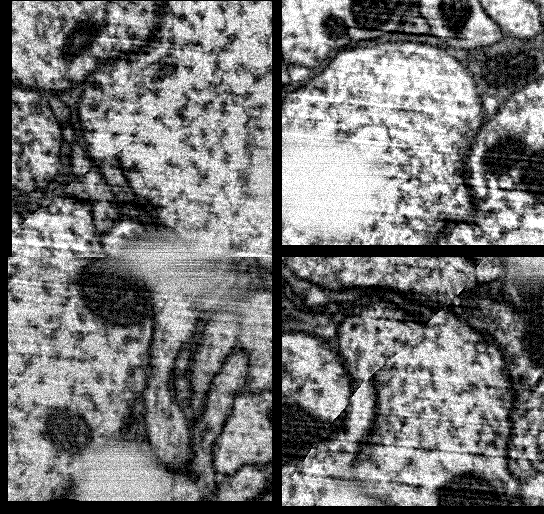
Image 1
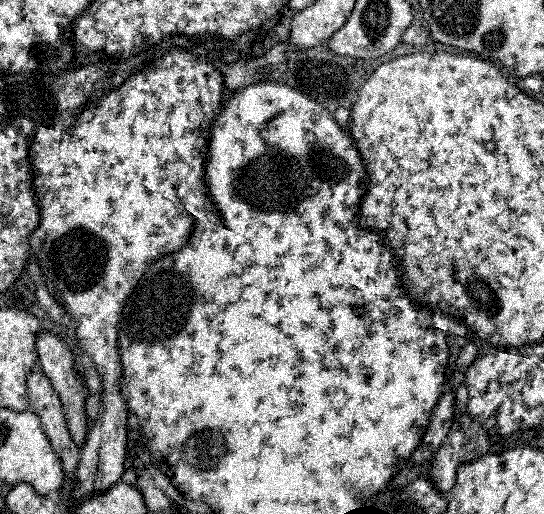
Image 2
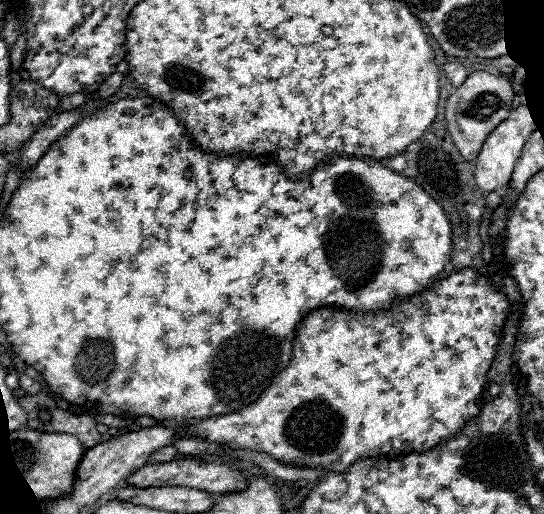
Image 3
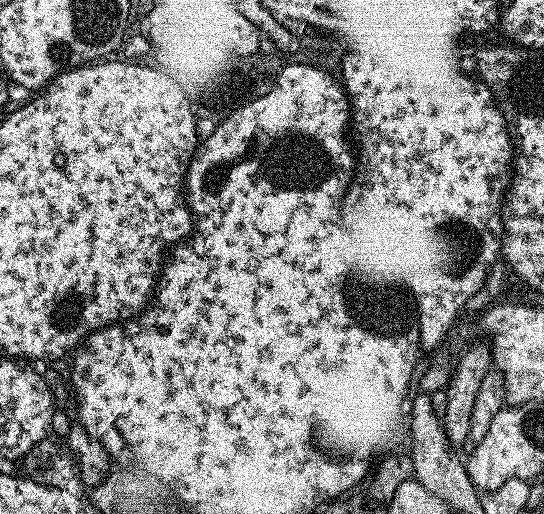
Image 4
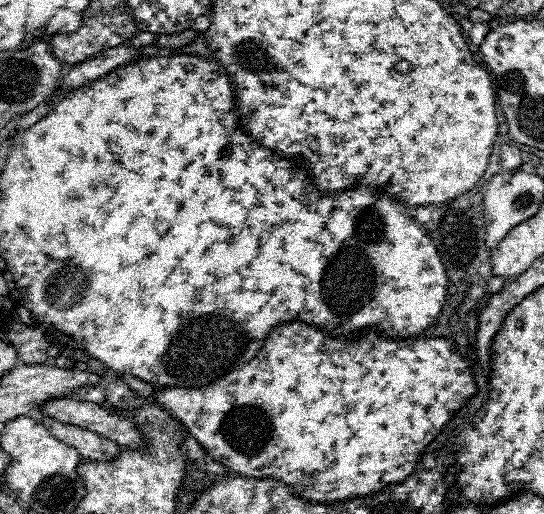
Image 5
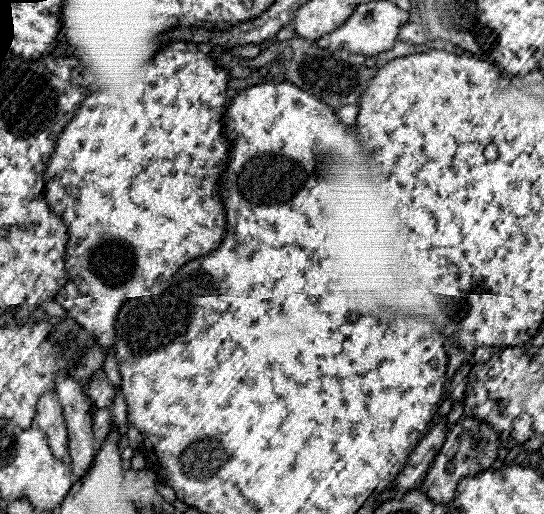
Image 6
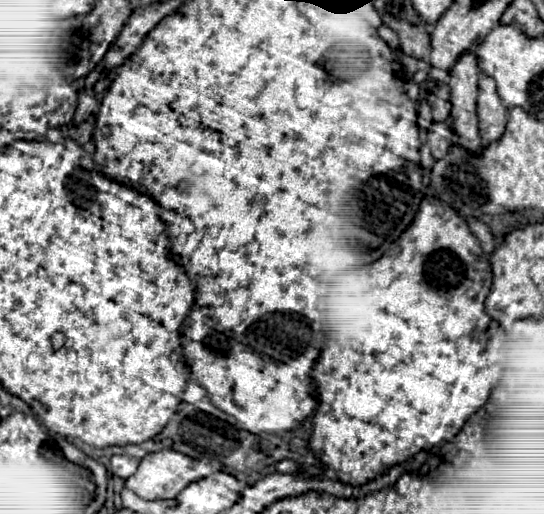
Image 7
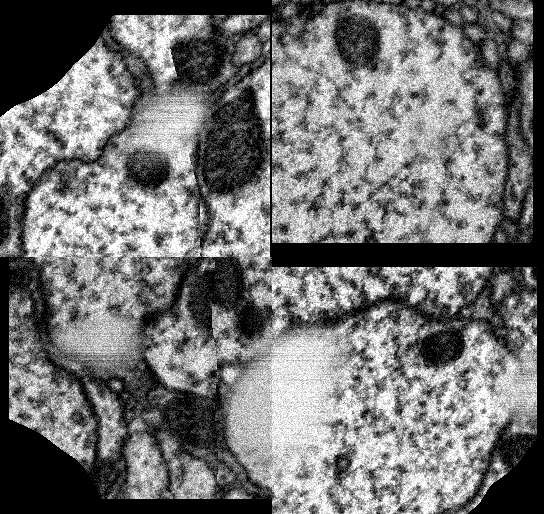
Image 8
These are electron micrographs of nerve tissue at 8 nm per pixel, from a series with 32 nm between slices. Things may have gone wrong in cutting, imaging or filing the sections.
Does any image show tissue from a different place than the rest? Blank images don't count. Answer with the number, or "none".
none

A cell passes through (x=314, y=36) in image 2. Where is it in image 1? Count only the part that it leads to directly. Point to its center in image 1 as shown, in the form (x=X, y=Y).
(x=520, y=17)

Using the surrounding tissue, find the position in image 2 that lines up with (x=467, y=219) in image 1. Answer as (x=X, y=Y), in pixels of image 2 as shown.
(x=363, y=228)

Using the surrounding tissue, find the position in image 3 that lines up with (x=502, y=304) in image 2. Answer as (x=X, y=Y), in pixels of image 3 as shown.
(x=174, y=61)

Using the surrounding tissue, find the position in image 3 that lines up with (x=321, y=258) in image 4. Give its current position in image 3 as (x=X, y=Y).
(x=268, y=301)

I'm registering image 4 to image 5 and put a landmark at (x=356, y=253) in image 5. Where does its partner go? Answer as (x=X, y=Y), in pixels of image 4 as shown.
(x=266, y=159)

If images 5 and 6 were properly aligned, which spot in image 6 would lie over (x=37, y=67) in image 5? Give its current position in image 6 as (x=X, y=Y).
(x=418, y=512)

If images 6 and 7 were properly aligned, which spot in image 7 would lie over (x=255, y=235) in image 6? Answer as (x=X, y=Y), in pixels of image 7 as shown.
(x=300, y=282)

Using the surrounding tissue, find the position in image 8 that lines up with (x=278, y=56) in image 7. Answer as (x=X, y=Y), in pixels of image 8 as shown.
(x=405, y=89)

